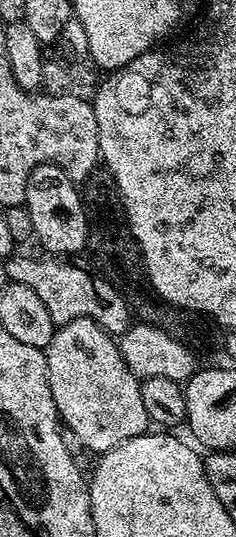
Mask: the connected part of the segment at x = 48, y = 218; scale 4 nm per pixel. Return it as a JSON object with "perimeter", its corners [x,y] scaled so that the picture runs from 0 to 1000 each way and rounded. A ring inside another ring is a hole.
{"perimeter":[[[165,307],[123,326],[102,365],[102,387],[127,393],[127,410],[144,413],[144,441],[191,456],[199,469],[220,475],[322,475],[335,464],[352,466],[373,454],[373,400],[356,395],[356,369],[326,339],[263,318],[242,307]]]}

